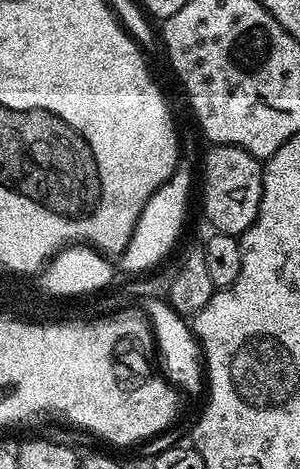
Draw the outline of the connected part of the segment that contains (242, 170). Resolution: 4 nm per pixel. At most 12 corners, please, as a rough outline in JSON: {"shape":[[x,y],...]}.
{"shape":[[241,146],[203,156],[203,210],[240,236],[258,215],[262,161]]}

